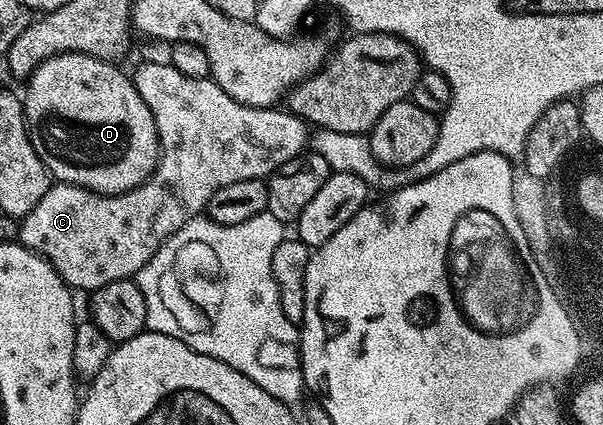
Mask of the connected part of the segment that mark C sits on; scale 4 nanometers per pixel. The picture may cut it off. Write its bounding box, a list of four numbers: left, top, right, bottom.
[19,60,311,294]

